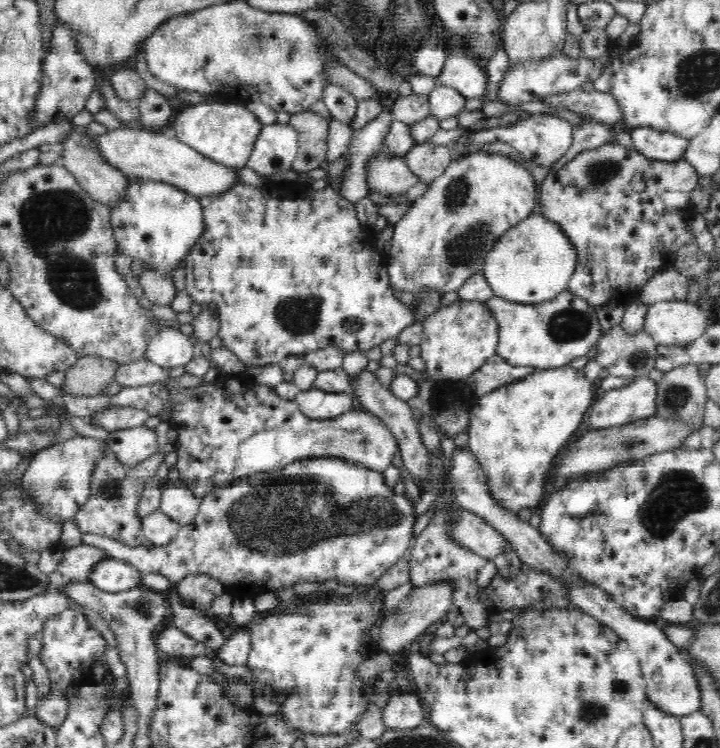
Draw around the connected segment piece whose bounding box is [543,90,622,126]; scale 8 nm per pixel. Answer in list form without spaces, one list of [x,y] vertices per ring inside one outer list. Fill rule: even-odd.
[[[577,90],[576,93],[572,94],[558,94],[557,97],[552,97],[543,104],[550,108],[561,105],[564,108],[570,108],[572,112],[579,115],[584,112],[590,116],[590,119],[606,122],[612,126],[622,120],[620,105],[608,92]]]

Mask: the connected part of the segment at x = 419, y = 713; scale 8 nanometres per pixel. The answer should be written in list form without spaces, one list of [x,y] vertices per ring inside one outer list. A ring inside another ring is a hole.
[[[416,693],[392,695],[382,711],[386,729],[406,730],[424,724],[426,714]]]

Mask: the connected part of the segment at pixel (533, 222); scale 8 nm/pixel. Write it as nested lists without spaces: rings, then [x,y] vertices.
[[[536,211],[494,242],[483,260],[481,272],[494,296],[515,304],[534,305],[550,301],[568,289],[577,262],[574,245],[562,229]]]

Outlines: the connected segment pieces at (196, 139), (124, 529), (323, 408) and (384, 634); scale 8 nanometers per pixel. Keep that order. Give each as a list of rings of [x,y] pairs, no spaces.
[[[215,98],[184,108],[172,124],[173,136],[210,160],[240,169],[247,164],[263,125],[246,104],[235,99]]]
[[[106,450],[95,462],[90,476],[90,498],[78,509],[74,518],[82,535],[98,534],[99,537],[114,538],[124,546],[135,548],[147,544],[138,517],[138,504],[144,494],[146,482],[156,476],[155,472],[165,455],[161,452],[137,465],[122,464],[117,455]]]
[[[314,386],[301,390],[295,401],[303,416],[310,420],[334,420],[352,408],[350,393],[326,392]]]
[[[436,582],[428,586],[416,586],[406,598],[404,598],[398,608],[388,611],[384,620],[377,625],[380,627],[379,640],[380,652],[384,651],[391,655],[400,654],[408,649],[408,646],[418,636],[433,630],[433,627],[441,621],[445,621],[448,610],[453,606],[451,582]]]

